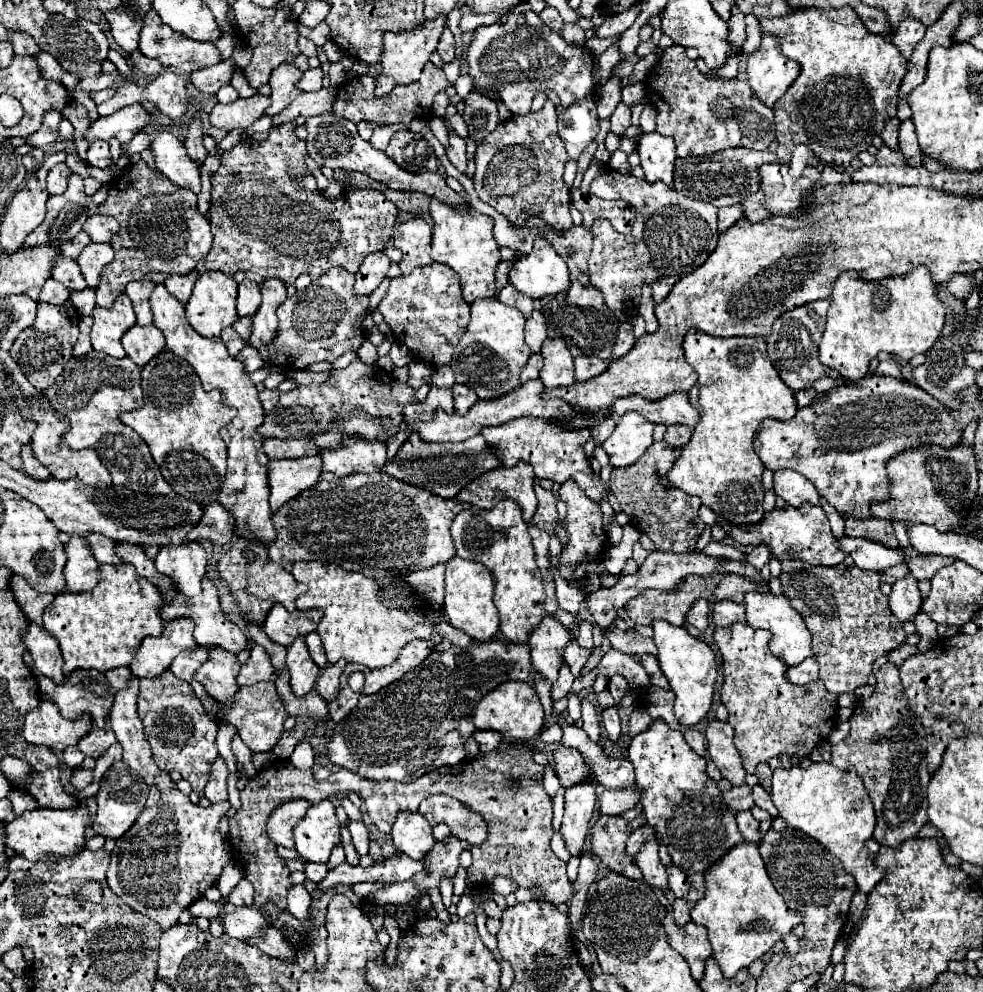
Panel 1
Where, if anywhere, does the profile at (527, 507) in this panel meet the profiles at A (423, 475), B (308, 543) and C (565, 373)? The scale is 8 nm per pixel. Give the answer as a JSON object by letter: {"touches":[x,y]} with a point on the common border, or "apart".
{"A":{"touches":[475,478]},"B":{"touches":[463,501]},"C":"apart"}

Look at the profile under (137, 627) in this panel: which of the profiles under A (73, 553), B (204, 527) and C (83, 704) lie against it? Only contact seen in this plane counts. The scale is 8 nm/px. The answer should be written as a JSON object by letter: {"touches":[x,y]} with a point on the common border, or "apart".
{"A":{"touches":[91,588]},"B":"apart","C":{"touches":[85,669]}}

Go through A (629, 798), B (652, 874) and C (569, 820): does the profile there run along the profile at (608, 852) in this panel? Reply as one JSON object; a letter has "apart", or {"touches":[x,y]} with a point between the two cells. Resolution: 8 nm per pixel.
{"A":{"touches":[611,814]},"B":{"touches":[639,867]},"C":{"touches":[587,838]}}

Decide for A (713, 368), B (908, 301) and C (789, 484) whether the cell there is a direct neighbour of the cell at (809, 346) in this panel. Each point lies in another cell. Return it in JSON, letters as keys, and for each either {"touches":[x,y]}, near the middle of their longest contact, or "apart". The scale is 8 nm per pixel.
{"A":{"touches":[775,368]},"B":{"touches":[821,337]},"C":"apart"}

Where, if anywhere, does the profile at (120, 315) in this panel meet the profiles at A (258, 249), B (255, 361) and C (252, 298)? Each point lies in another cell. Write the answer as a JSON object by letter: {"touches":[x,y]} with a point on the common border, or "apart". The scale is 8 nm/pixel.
{"A":"apart","B":"apart","C":"apart"}

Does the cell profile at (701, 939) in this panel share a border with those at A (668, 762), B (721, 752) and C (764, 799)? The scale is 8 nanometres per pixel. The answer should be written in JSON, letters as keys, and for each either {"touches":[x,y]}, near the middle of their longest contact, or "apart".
{"A":{"touches":[675,920]},"B":"apart","C":"apart"}

